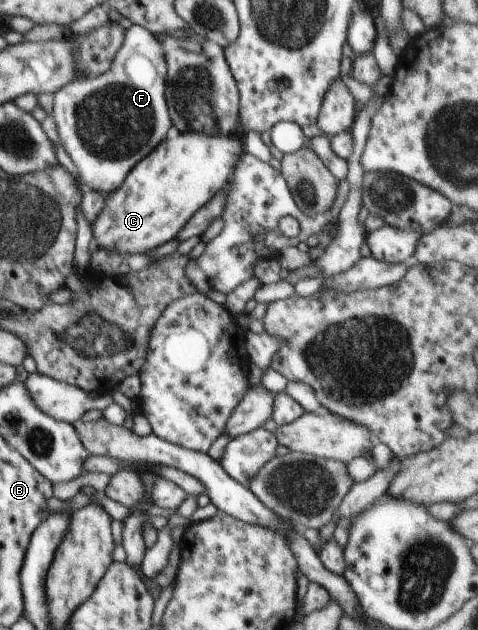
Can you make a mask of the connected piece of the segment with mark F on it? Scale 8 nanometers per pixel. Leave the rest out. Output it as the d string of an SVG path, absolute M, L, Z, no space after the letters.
M134 24L126 29L123 45L105 73L66 83L54 93L51 116L57 124L61 146L75 162L85 187L100 191L105 199L126 180L135 164L159 145L159 139L163 141L163 137L167 137L167 131L171 129L165 97L167 70L166 51L161 42L145 26Z

